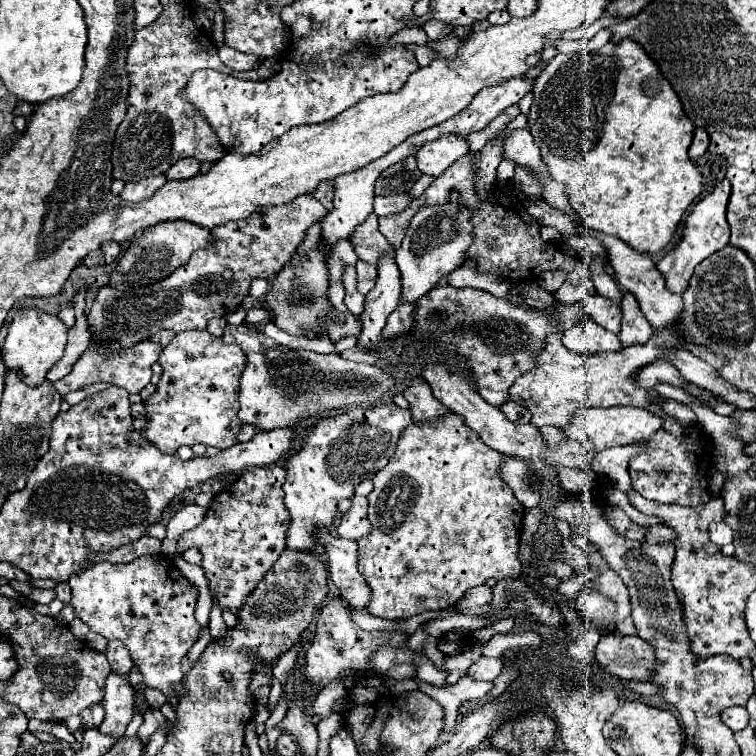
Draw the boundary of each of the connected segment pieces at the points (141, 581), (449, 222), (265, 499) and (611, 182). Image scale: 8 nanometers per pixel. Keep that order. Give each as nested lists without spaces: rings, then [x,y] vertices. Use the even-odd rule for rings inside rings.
[[[161,553],[139,557],[127,565],[103,561],[71,575],[67,583],[71,587],[75,617],[107,641],[121,641],[129,649],[135,667],[141,671],[143,683],[161,689],[169,697],[173,693],[173,683],[183,679],[181,659],[201,633],[195,621],[197,587]],[[159,561],[167,565],[159,565]]]
[[[457,203],[421,207],[407,229],[403,245],[395,251],[395,263],[401,271],[401,301],[415,303],[431,291],[441,277],[457,269],[465,259],[465,249],[471,245],[471,211]]]
[[[281,465],[243,471],[235,483],[213,497],[203,523],[179,539],[177,551],[185,551],[191,545],[199,547],[203,555],[201,567],[209,579],[213,603],[217,603],[221,611],[237,613],[285,549],[285,527],[289,523],[281,489],[285,475]]]
[[[629,39],[617,47],[607,43],[595,53],[559,53],[535,79],[529,131],[549,175],[565,185],[569,203],[587,229],[619,237],[645,255],[655,255],[671,243],[683,213],[703,191],[701,171],[687,155],[693,129],[695,125],[685,119],[681,101],[673,95],[669,83],[661,79],[641,47],[629,43]]]

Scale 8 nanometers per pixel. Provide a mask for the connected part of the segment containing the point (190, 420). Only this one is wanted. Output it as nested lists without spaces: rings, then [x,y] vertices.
[[[187,331],[175,335],[173,341],[161,351],[159,365],[163,367],[161,381],[157,383],[155,393],[151,393],[145,405],[145,429],[143,437],[153,443],[159,451],[177,453],[181,445],[193,447],[195,443],[211,445],[217,449],[227,449],[235,445],[235,435],[241,430],[241,421],[237,419],[239,411],[239,379],[247,367],[245,353],[237,345],[223,345],[219,337],[213,337],[207,331]]]

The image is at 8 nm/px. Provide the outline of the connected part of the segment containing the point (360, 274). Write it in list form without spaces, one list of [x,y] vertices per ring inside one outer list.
[[[361,260],[357,261],[355,269],[357,269],[357,289],[359,289],[359,293],[367,295],[375,286],[377,272],[372,272],[372,266],[365,266]]]

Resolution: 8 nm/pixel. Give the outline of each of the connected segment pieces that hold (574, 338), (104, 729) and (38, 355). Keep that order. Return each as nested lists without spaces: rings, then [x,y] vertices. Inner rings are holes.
[[[577,323],[577,327],[571,327],[561,337],[563,345],[581,355],[595,355],[601,351],[619,351],[619,337],[609,331],[601,331],[595,323]]]
[[[109,675],[105,685],[103,709],[105,719],[99,725],[99,731],[117,741],[123,739],[125,729],[133,719],[133,689],[129,687],[127,679],[121,679],[121,675]]]
[[[21,309],[9,325],[9,333],[1,347],[1,361],[9,371],[15,371],[23,383],[37,387],[45,381],[45,373],[63,357],[65,343],[67,329],[55,315],[41,313],[39,309]]]

